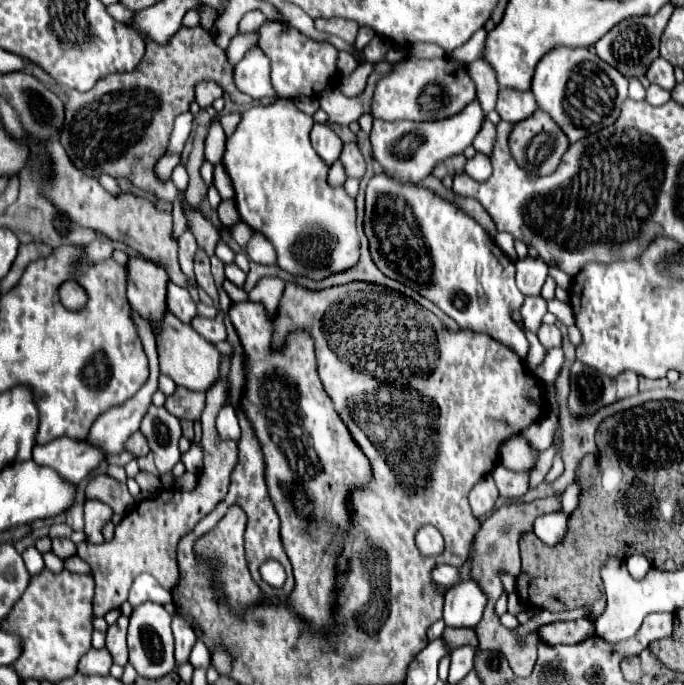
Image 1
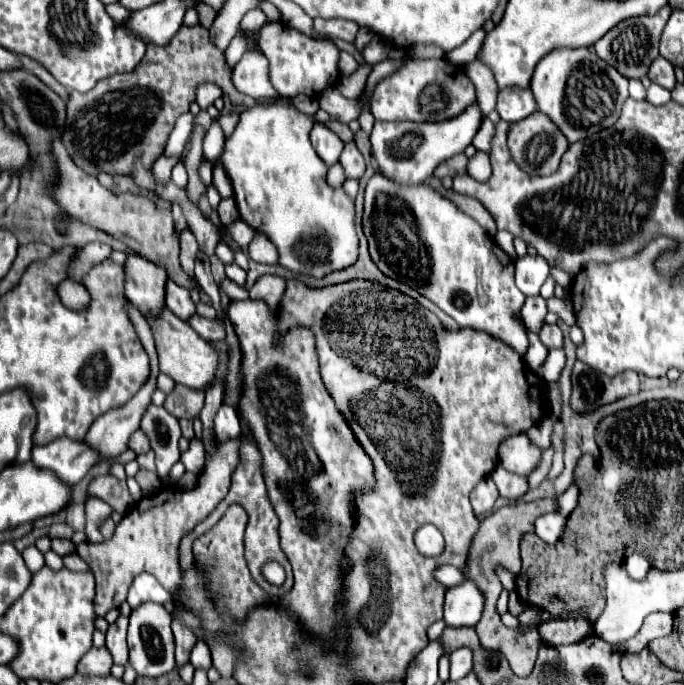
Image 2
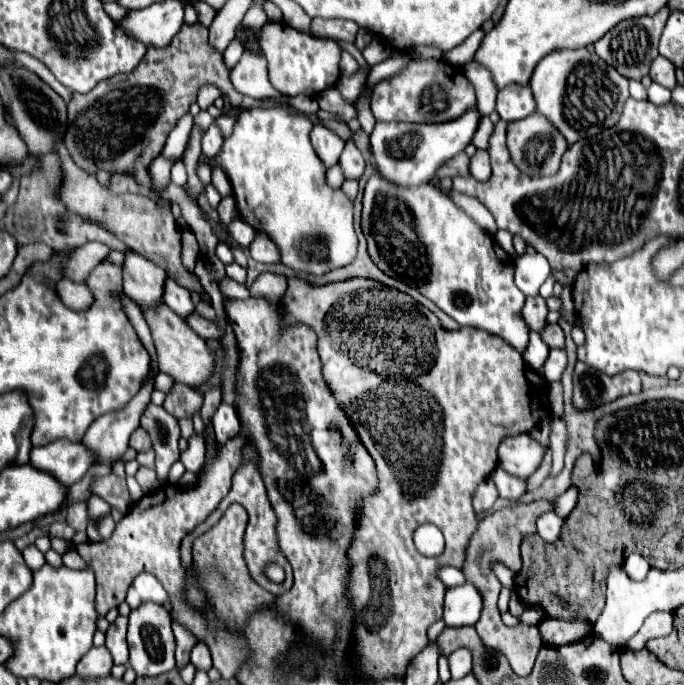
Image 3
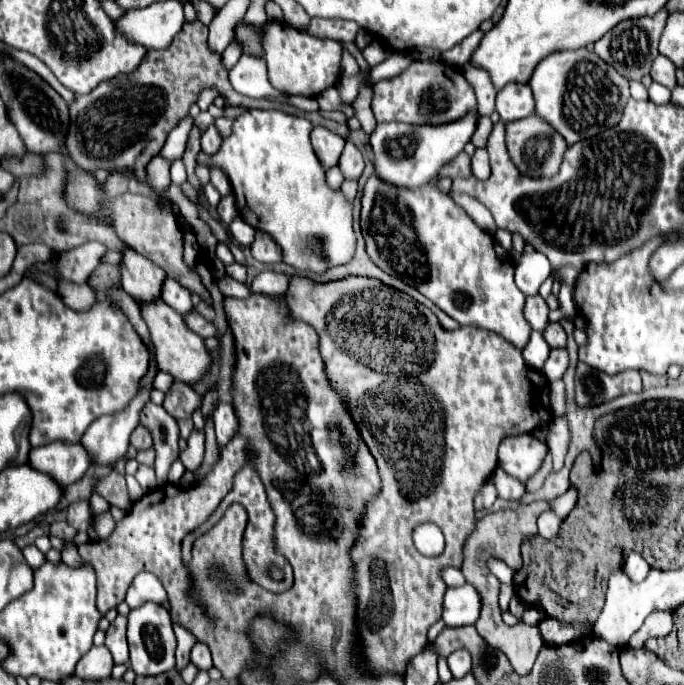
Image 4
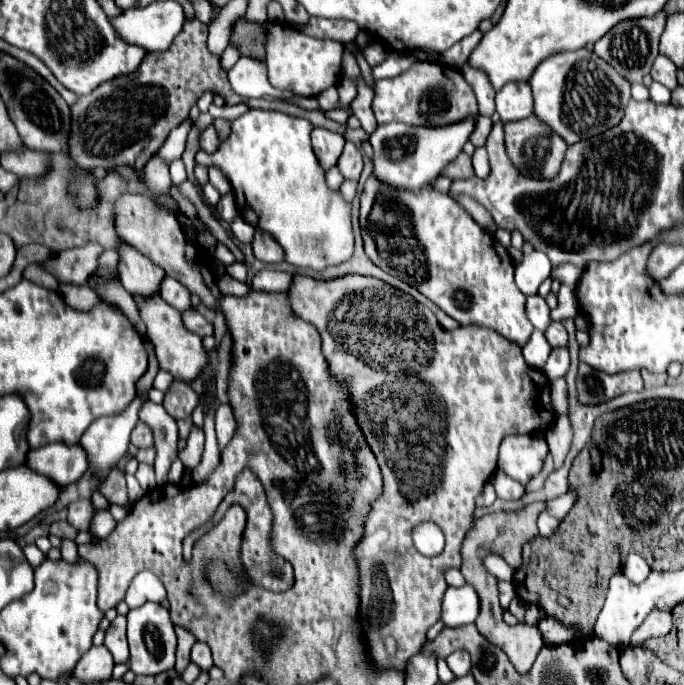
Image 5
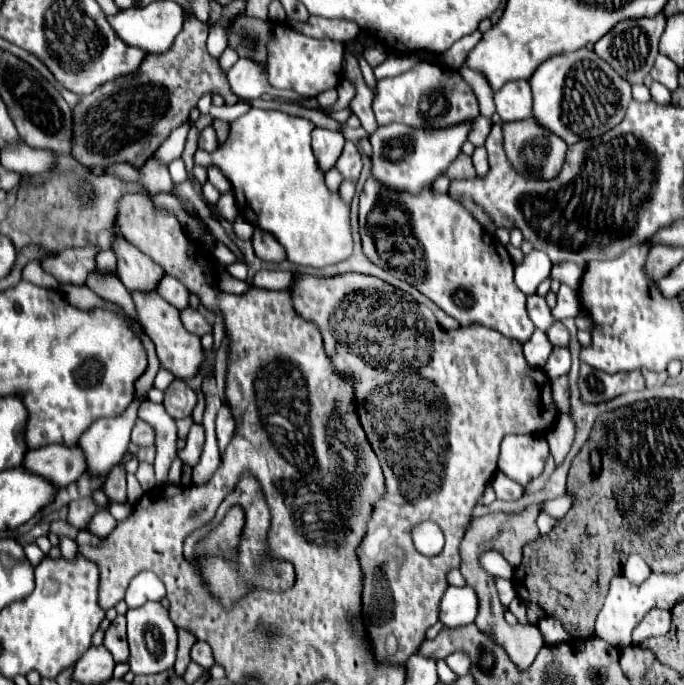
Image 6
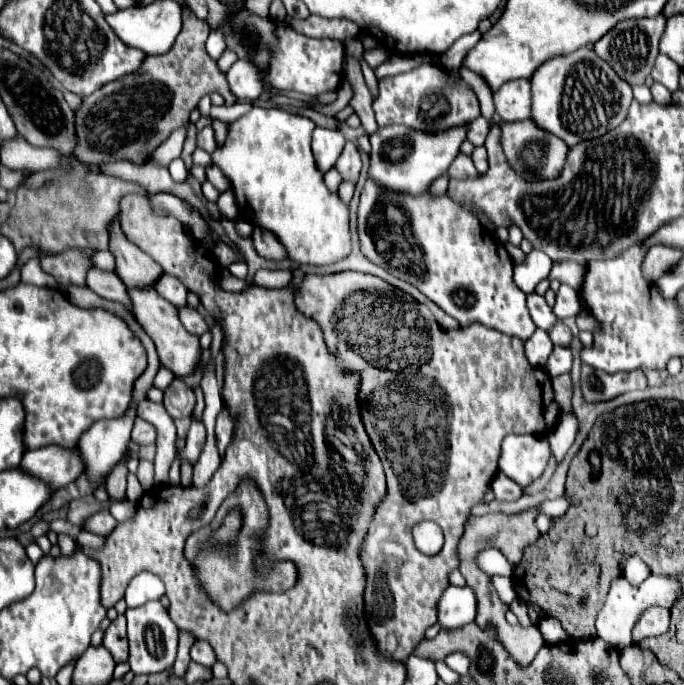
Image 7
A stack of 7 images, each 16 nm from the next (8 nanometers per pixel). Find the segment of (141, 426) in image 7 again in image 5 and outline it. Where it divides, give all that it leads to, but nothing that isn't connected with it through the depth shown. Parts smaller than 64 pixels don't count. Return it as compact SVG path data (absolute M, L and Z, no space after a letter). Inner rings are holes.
M138 422L136 428L132 430L132 444L136 444L138 448L148 448L154 444L154 434L152 428L144 422Z

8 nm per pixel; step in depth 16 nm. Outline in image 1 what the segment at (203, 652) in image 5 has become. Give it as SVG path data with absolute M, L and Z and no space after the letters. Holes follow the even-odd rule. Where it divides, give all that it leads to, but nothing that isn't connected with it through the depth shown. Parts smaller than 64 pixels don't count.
M198 640L192 648L192 654L190 654L190 664L194 668L210 668L212 660L210 660L210 654L208 654L208 648L202 640Z

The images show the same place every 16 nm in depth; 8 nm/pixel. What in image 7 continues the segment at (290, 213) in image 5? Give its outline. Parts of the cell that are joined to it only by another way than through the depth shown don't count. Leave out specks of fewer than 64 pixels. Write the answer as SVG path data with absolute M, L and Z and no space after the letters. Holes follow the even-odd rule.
M252 108L242 118L228 124L228 136L222 148L214 154L209 154L197 148L192 159L194 165L206 167L208 164L218 164L224 176L230 180L234 190L240 216L266 230L272 230L278 240L286 246L288 256L298 264L332 264L350 254L350 232L348 232L348 206L338 198L338 194L330 192L324 186L322 174L314 164L314 156L310 150L310 140L316 124L300 114L292 114L280 108Z

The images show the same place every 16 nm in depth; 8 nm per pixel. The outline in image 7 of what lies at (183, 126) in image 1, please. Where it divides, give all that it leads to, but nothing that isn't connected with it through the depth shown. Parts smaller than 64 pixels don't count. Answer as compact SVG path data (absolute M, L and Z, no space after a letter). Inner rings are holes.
M186 126L174 130L174 132L170 134L170 138L168 138L166 142L162 142L162 144L148 156L148 160L152 160L154 164L160 164L160 166L168 166L174 158L180 156L184 138L186 138Z

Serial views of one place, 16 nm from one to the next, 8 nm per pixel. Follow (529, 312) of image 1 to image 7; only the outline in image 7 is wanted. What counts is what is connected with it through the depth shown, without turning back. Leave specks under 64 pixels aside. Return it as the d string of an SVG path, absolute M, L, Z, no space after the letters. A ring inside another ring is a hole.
M536 292L528 294L528 310L530 310L530 316L532 316L534 324L542 330L550 330L558 322L556 314L552 312L552 308L544 300L544 296L540 296Z

